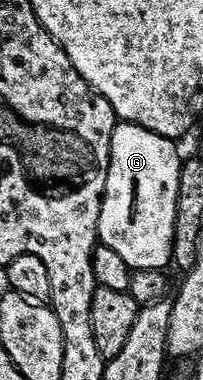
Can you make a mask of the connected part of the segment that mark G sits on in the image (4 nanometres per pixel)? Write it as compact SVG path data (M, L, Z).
M134 123L118 125L111 133L109 168L105 192L101 198L101 212L97 226L100 246L115 249L131 269L165 269L173 257L173 230L175 229L175 201L179 193L179 169L183 162L177 156L174 140Z

